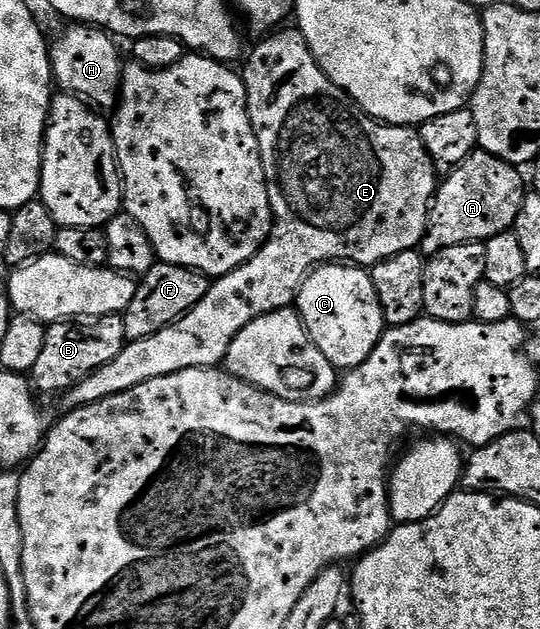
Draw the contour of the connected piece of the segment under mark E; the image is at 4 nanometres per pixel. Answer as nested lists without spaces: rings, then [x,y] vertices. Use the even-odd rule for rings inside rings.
[[[287,28],[264,36],[260,40],[264,41],[251,54],[246,54],[241,68],[252,118],[275,117],[271,129],[262,130],[261,133],[263,170],[272,219],[271,233],[266,243],[241,267],[223,277],[214,278],[201,303],[194,305],[184,317],[157,331],[152,337],[124,344],[122,351],[112,361],[105,363],[105,367],[88,373],[67,390],[65,400],[68,410],[92,405],[109,395],[129,391],[129,387],[137,387],[137,383],[145,383],[161,375],[222,366],[233,339],[237,339],[240,331],[258,317],[294,306],[295,297],[307,274],[320,265],[350,263],[370,267],[401,251],[422,246],[427,230],[427,215],[437,188],[437,165],[427,154],[418,132],[405,125],[388,125],[369,116],[354,97],[327,78],[298,28]]]

